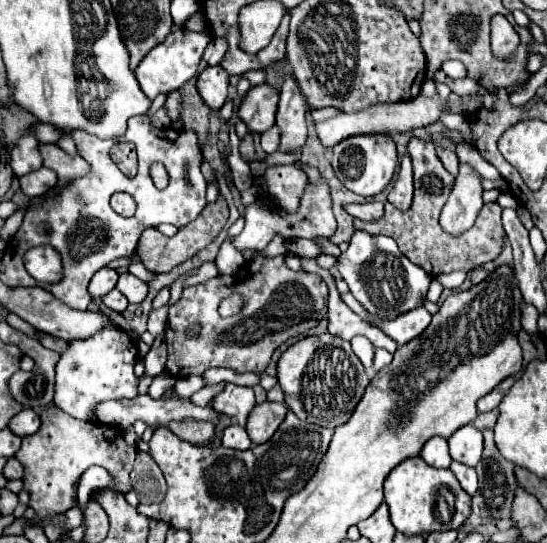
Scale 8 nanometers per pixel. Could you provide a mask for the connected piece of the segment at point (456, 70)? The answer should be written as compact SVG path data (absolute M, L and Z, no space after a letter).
M456 60L444 62L441 69L445 70L451 78L465 78L467 76L467 70L463 68L463 64Z

